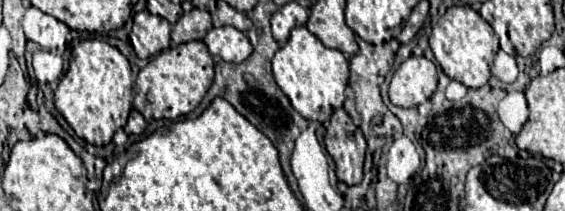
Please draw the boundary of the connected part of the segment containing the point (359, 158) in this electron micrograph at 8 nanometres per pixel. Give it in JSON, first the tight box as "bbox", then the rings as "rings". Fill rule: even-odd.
{"bbox":[324,109,366,187],"rings":[[[336,109],[324,135],[324,147],[336,163],[338,181],[348,187],[362,181],[366,139],[344,109]]]}

